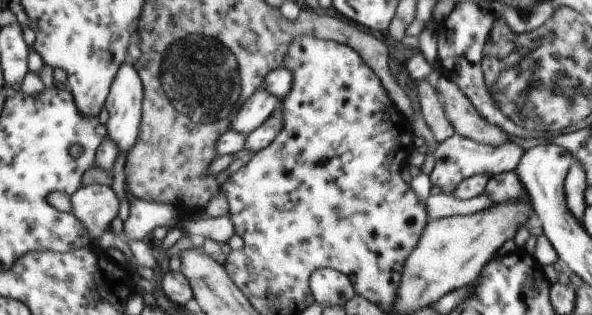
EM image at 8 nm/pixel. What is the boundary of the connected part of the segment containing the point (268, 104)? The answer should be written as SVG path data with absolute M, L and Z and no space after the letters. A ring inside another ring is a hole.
M260 87L240 106L240 111L232 118L229 130L244 136L252 133L275 113L278 104L279 99Z

